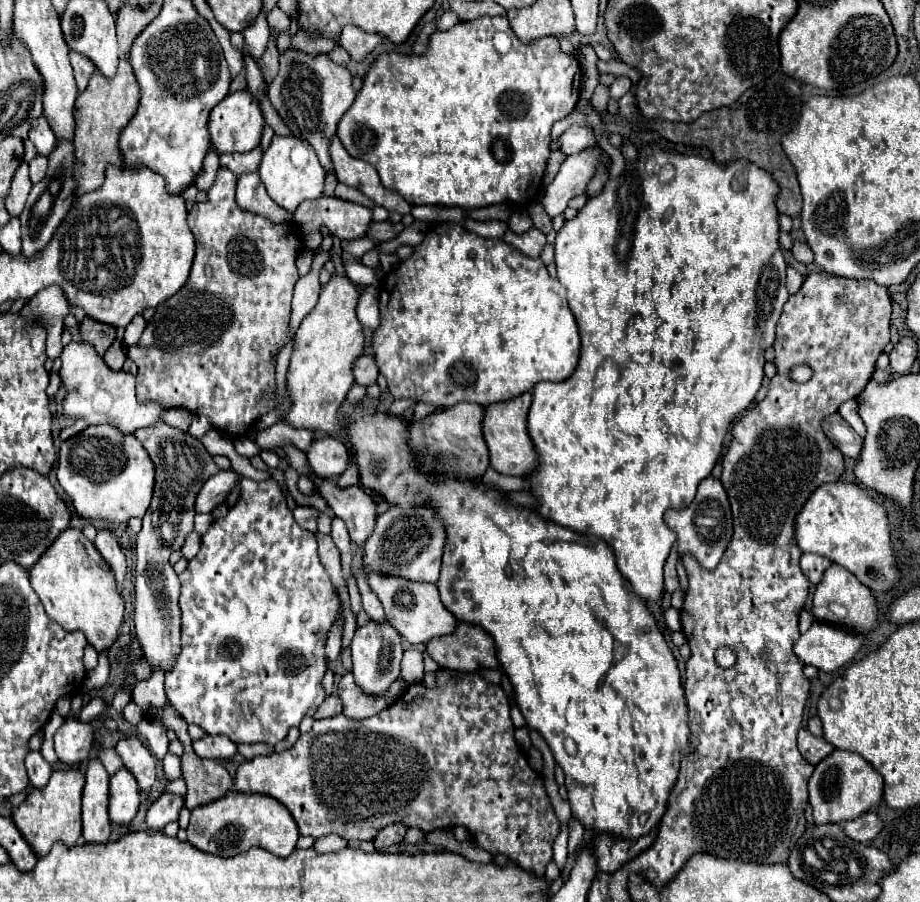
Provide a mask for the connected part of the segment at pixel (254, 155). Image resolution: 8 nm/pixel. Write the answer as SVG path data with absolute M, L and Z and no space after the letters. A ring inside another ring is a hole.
M255 148L251 152L245 152L245 154L233 152L233 154L223 154L219 158L219 164L221 164L221 168L233 170L235 176L243 176L245 172L249 174L249 172L253 172L253 170L259 168L261 156L263 156L263 152L259 148Z

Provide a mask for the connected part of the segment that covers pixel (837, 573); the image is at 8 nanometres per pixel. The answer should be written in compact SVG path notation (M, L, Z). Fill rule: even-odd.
M833 564L825 570L821 582L817 584L811 612L819 622L849 626L857 632L869 632L877 624L877 608L875 608L875 598L871 590L863 586L851 572L847 572L839 564Z

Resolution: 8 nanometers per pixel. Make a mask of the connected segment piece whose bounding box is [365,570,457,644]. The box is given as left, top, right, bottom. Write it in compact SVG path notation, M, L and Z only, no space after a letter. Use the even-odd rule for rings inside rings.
M367 570L365 578L367 578L367 584L371 586L371 590L381 600L389 624L395 626L395 630L399 630L399 634L407 642L411 642L411 644L423 642L425 644L427 640L431 640L435 636L445 636L445 634L451 634L455 630L457 620L441 604L439 590L437 590L435 584L429 584L429 582L411 582L407 578L395 578L391 574L379 574L375 570Z

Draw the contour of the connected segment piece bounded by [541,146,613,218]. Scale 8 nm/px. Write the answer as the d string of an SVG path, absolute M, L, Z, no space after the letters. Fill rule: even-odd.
M591 146L565 158L559 174L545 188L545 196L541 200L551 218L561 214L571 198L585 194L587 184L597 174L599 164L603 164L605 170L609 170L613 164L611 156L601 146Z

